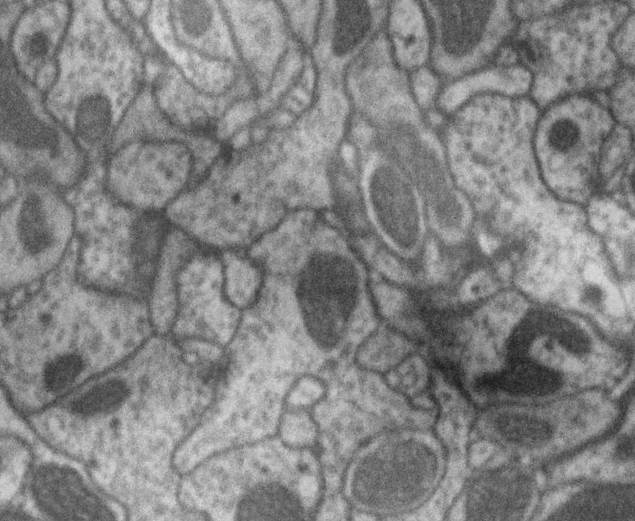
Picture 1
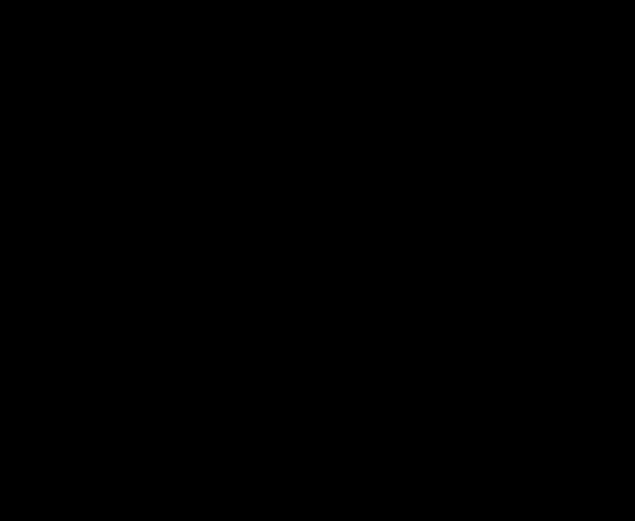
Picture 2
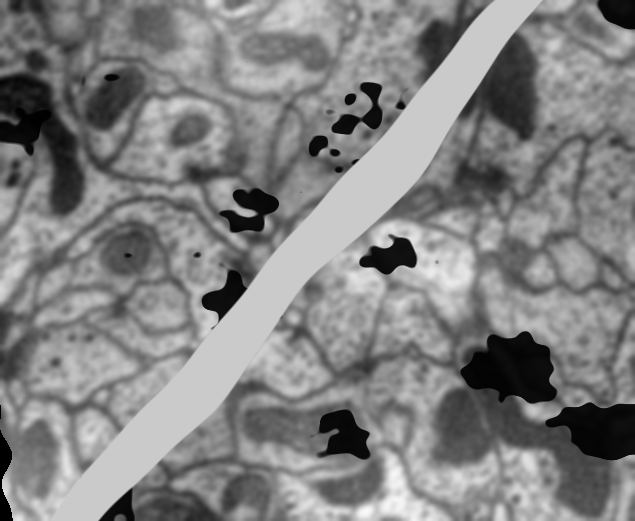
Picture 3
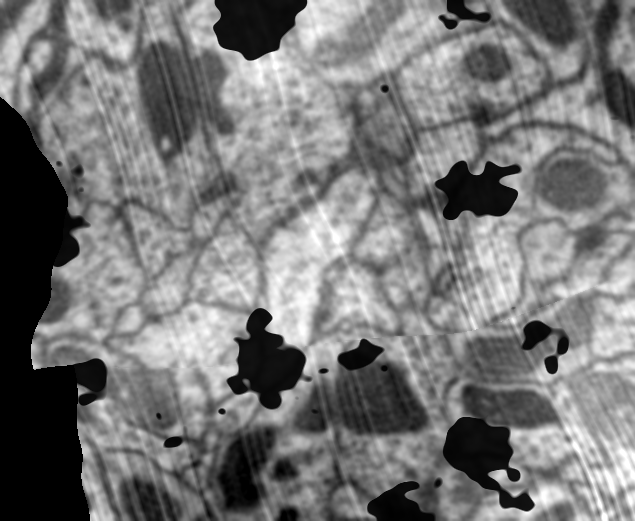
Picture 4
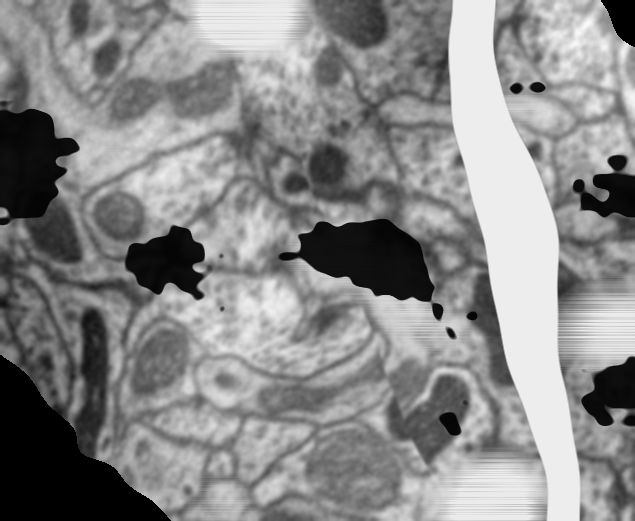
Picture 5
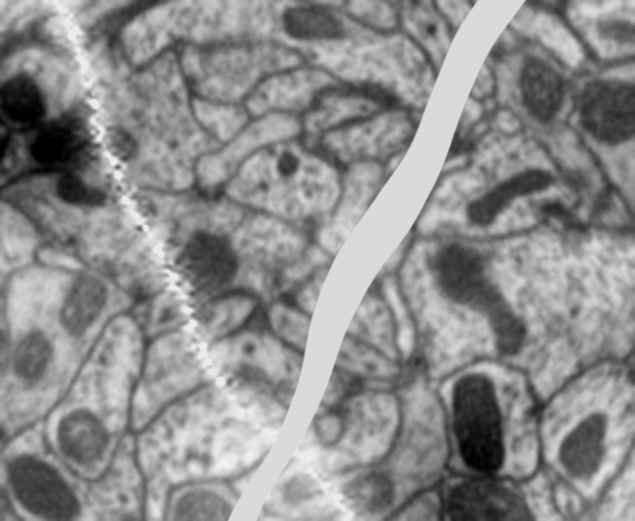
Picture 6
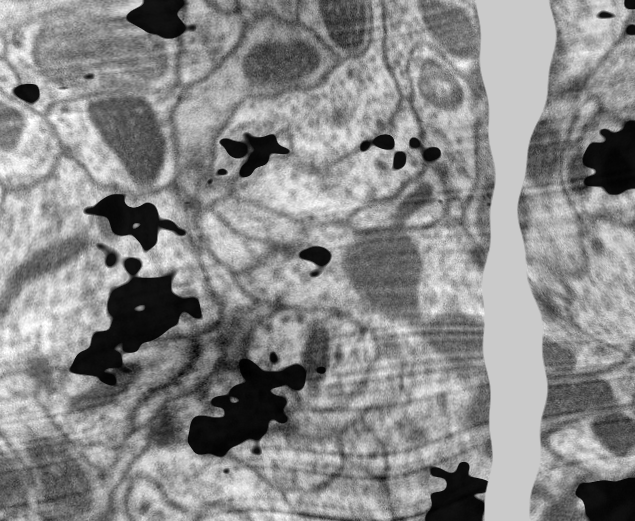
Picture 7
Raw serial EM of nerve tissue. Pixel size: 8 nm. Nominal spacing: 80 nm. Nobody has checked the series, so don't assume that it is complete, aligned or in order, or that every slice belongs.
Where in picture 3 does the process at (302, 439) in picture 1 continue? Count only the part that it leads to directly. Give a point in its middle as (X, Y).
(578, 266)

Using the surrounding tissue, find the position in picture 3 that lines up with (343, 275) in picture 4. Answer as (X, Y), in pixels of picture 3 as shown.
(400, 307)

